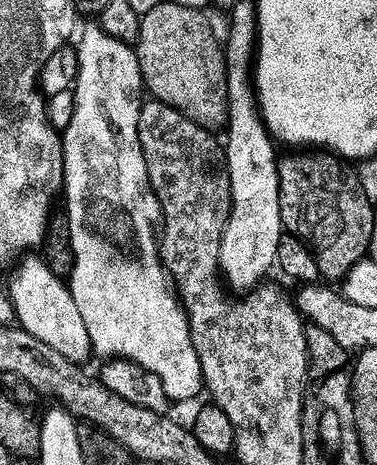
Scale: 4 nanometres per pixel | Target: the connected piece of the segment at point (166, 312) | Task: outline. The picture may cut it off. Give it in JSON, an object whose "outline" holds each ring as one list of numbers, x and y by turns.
{"outline":[[93,22,81,30,81,44,77,46,79,55,79,72,77,81,73,86,75,93,75,108,71,124,62,133,63,138,63,180,65,197,67,196,67,209,65,215,71,226,71,252,75,255,75,269,69,277,69,287,73,294,73,302,77,302,77,310,81,310,81,318,85,318,85,330,89,330,91,346,96,357,122,358,139,365,146,372,151,372,161,380,165,386,167,396,172,402,191,400,200,391,204,391,203,367,199,361,197,350,191,344,191,323,187,321,186,311,181,307,180,297,173,287,173,281,167,271,166,264,161,259,161,244,157,239,157,224,160,219,161,209,159,199,151,190,151,179,148,174,148,163,145,162,144,151,140,142,140,114,143,112,147,94,144,76,141,74,140,60,134,47,120,40,114,40,102,29,100,23]]}

